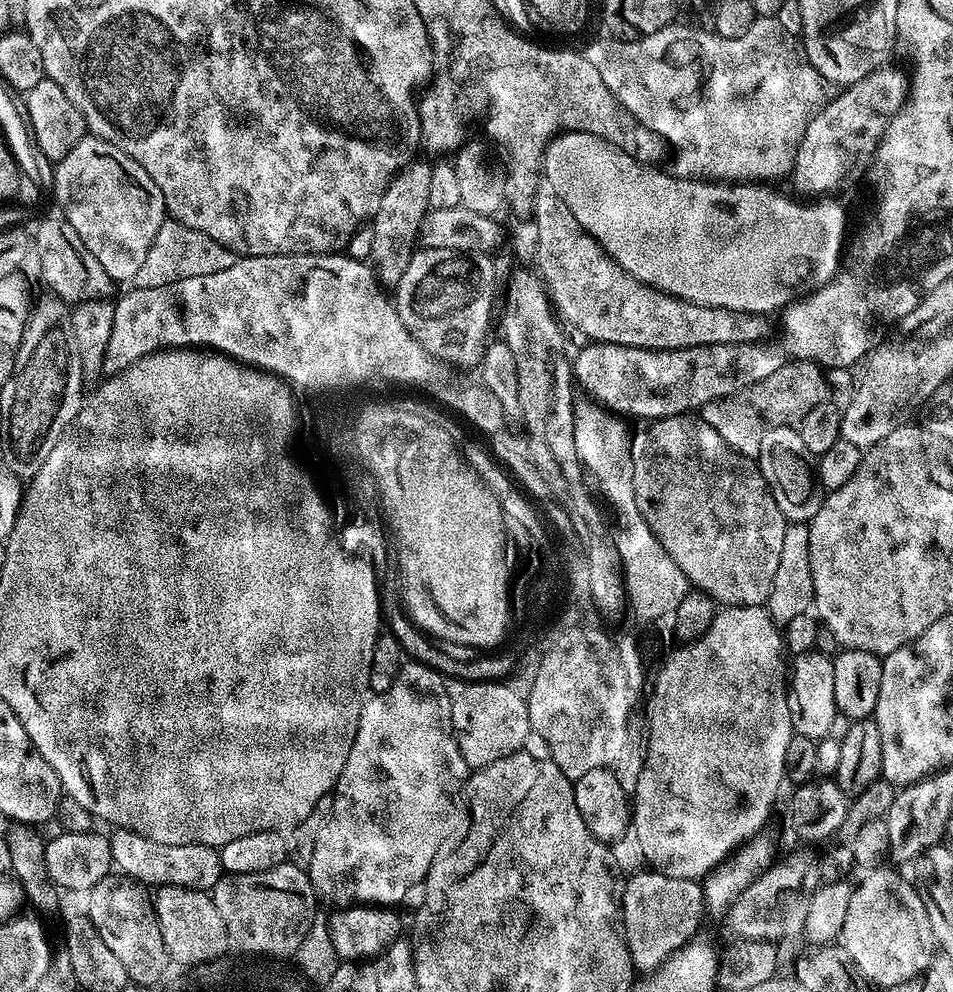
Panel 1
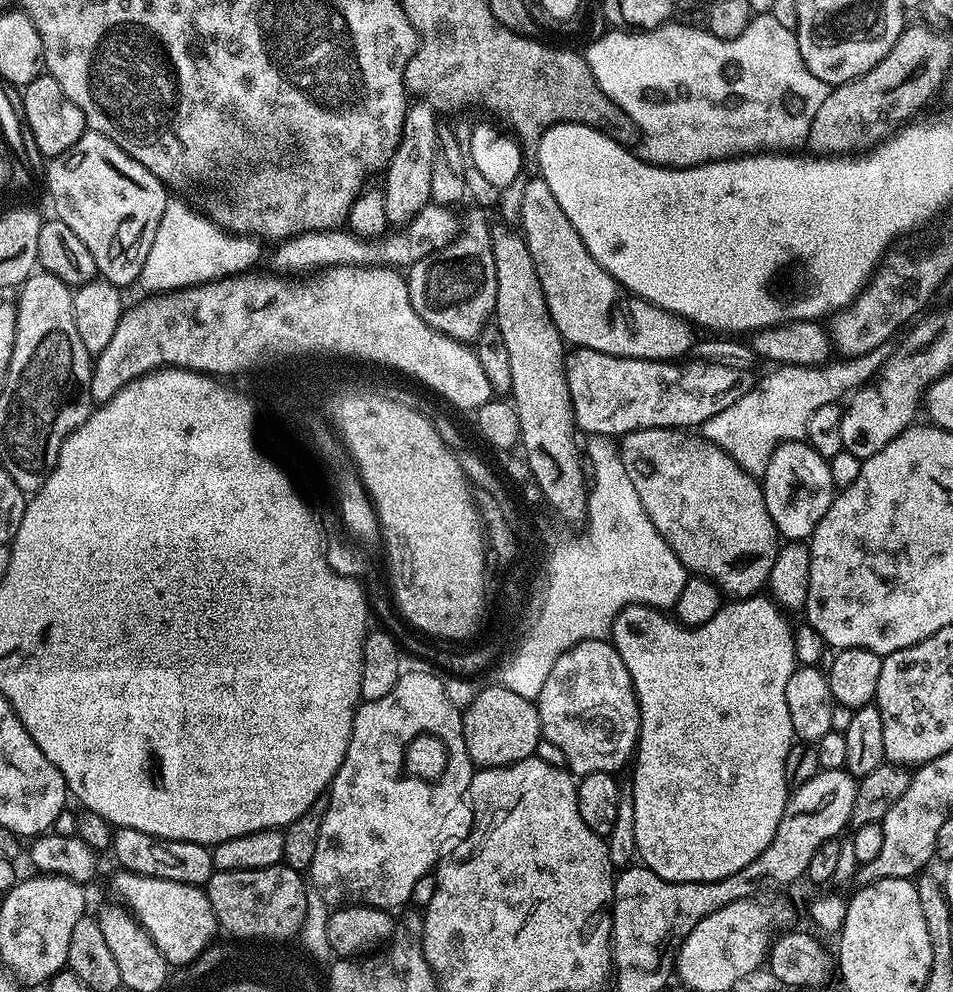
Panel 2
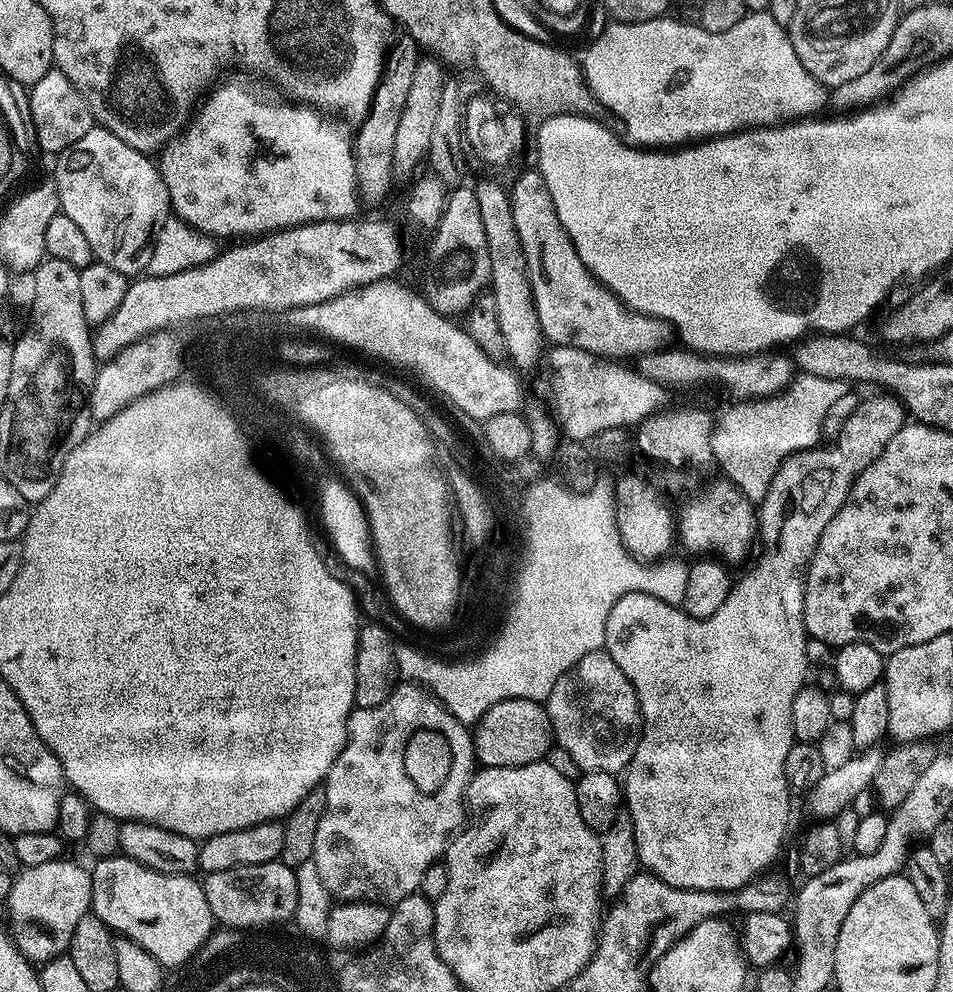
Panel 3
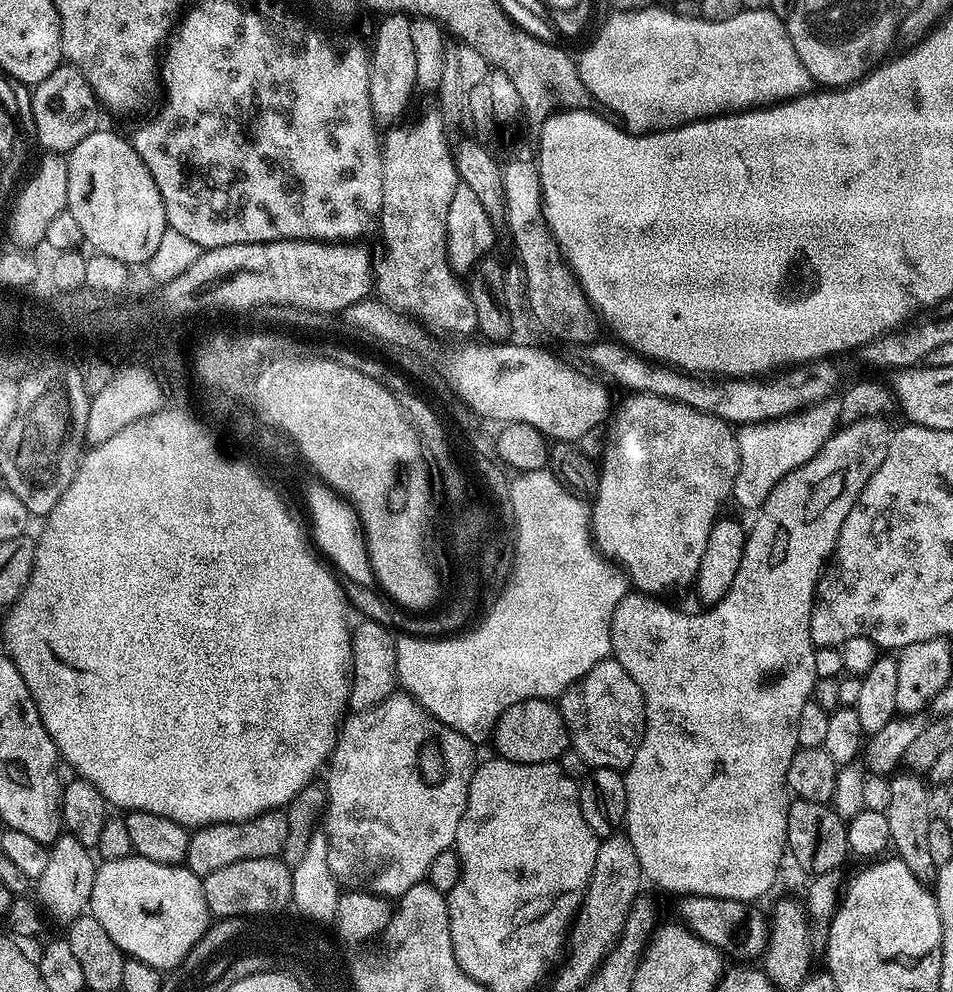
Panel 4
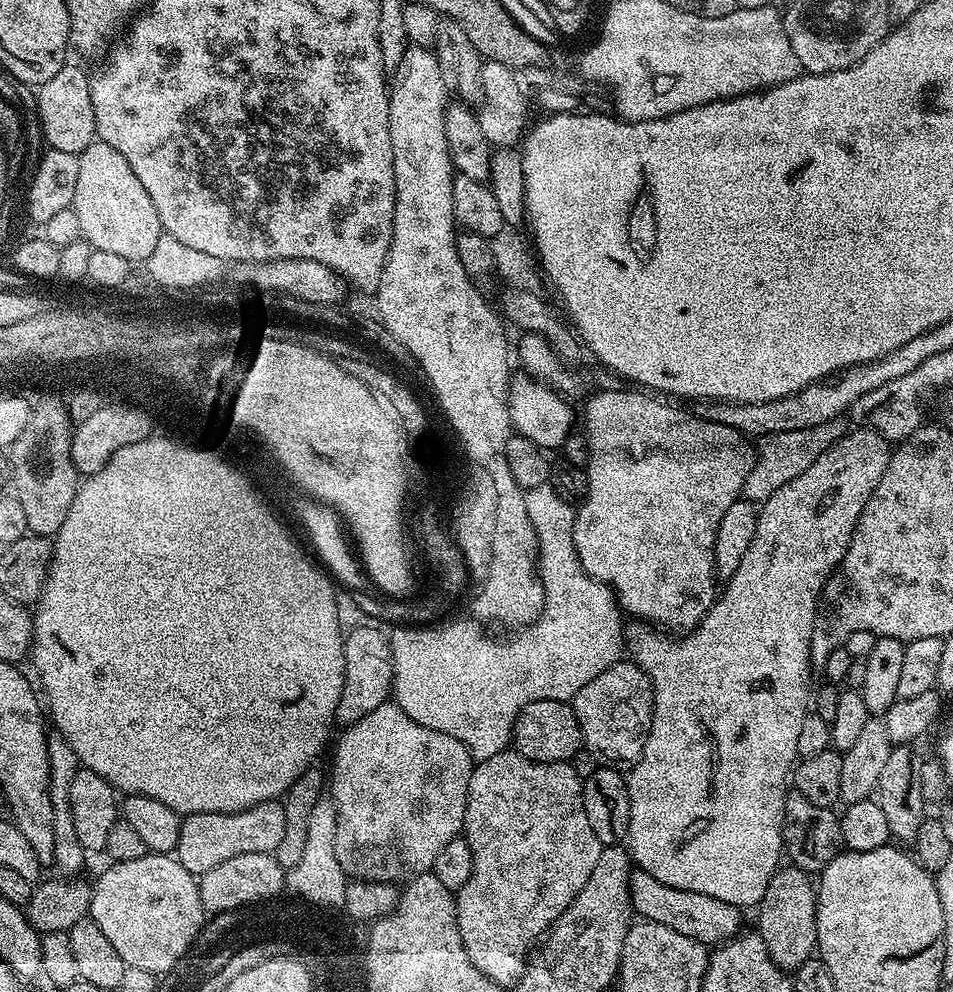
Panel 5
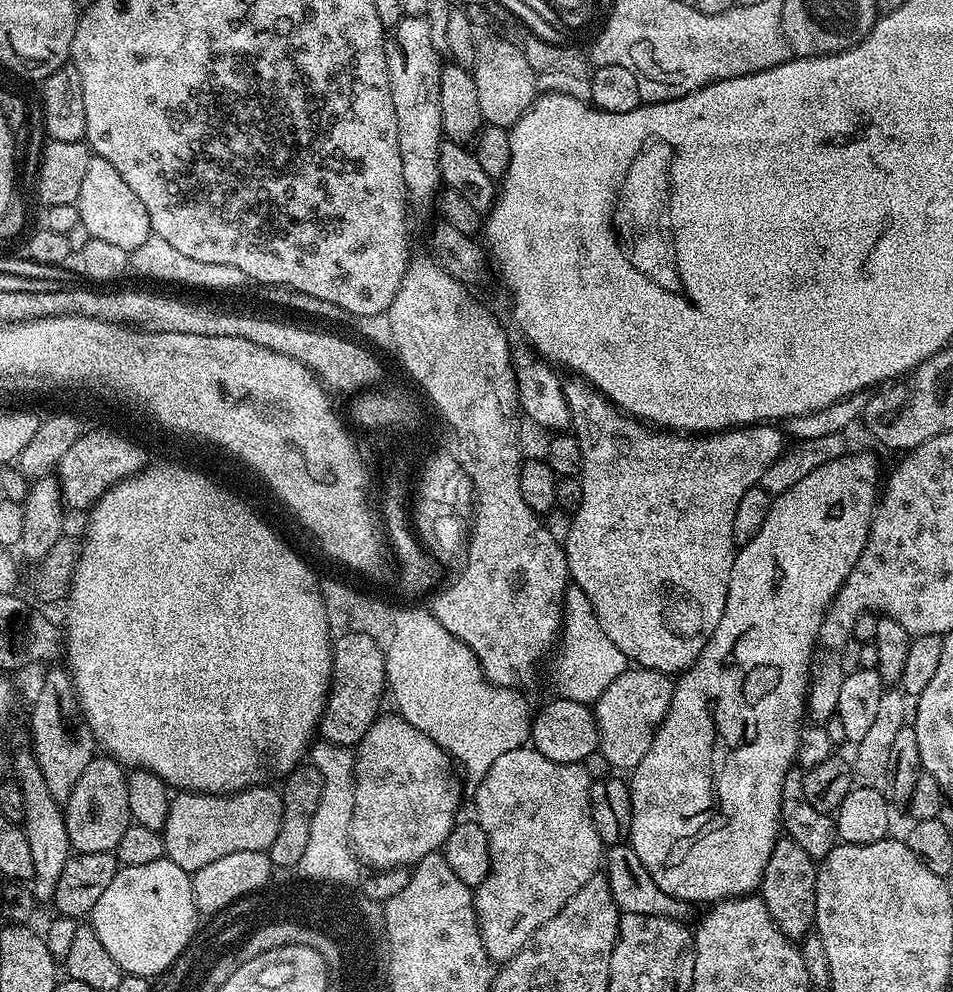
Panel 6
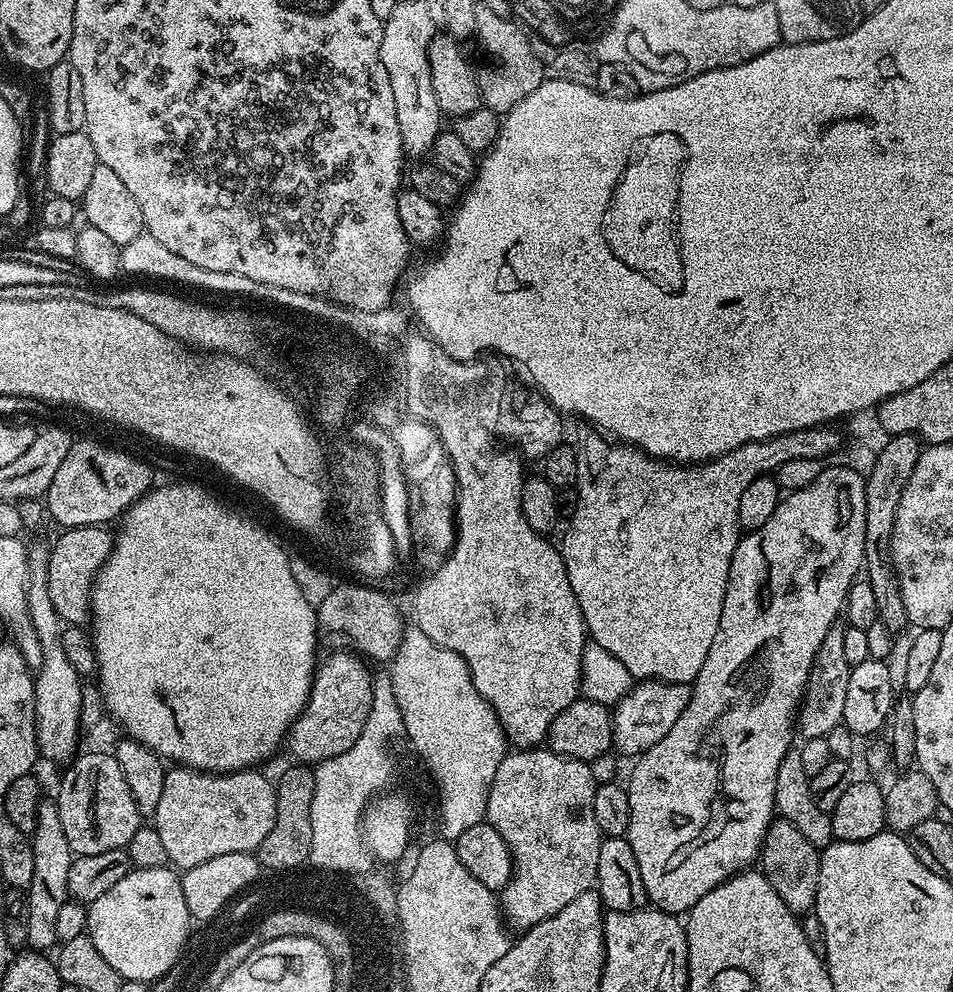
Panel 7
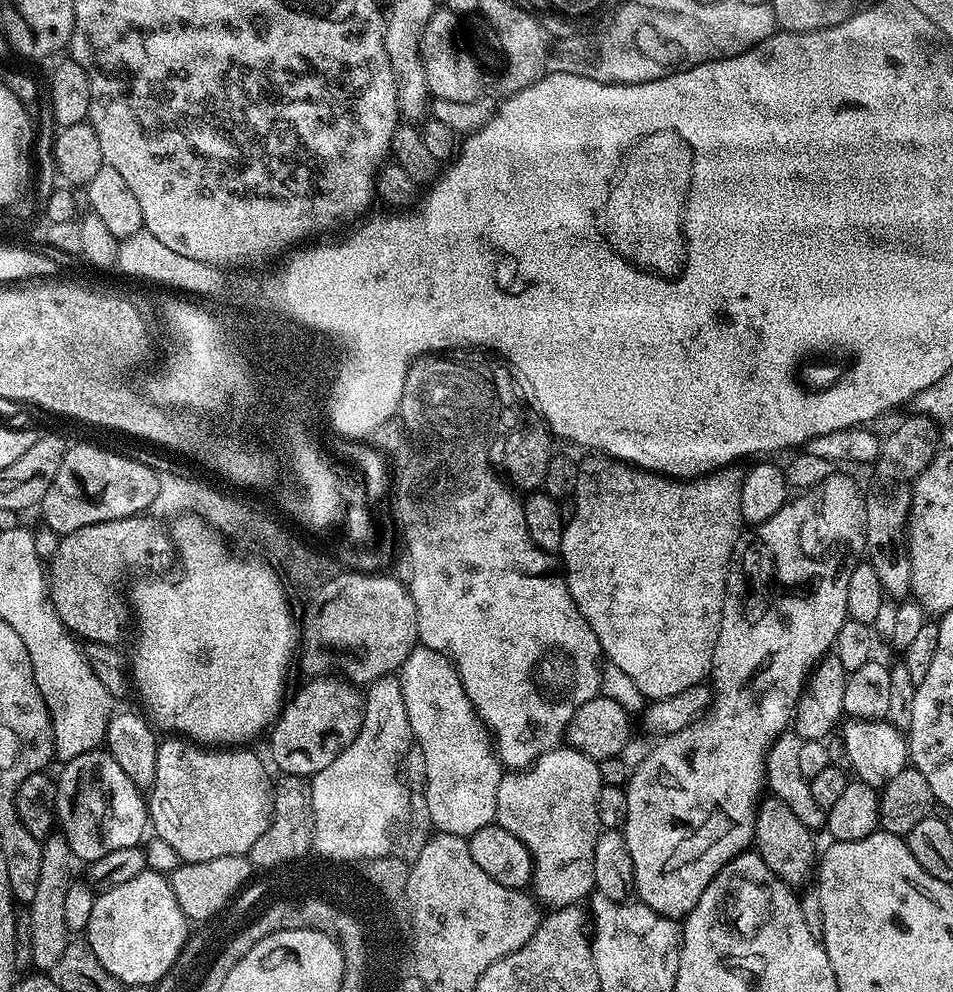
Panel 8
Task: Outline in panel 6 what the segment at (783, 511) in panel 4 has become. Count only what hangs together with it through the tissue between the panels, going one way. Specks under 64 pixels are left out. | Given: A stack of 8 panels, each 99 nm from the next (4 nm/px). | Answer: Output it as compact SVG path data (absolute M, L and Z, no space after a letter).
M853 451L847 456L826 462L822 466L818 466L818 470L810 470L810 474L806 474L806 478L802 478L802 482L790 490L786 490L783 494L775 497L770 506L770 514L766 514L766 518L762 522L762 530L758 530L758 534L754 534L754 538L748 541L737 551L734 558L734 566L730 570L730 590L726 594L726 610L722 610L722 618L718 622L718 626L714 630L714 634L710 638L710 642L706 642L706 646L702 650L702 654L691 664L686 671L679 673L678 679L675 681L672 690L672 701L670 702L670 710L666 714L666 718L661 722L660 727L656 729L656 736L650 742L650 750L646 750L646 758L642 758L642 762L638 762L638 766L631 769L630 787L632 789L632 835L630 843L634 854L638 854L638 858L642 862L642 866L646 866L646 870L650 870L650 878L654 878L654 882L658 882L658 886L662 890L666 890L666 894L670 894L679 900L687 900L693 905L703 906L711 905L713 902L727 900L733 896L746 896L755 893L760 886L760 880L764 877L766 870L766 862L770 862L770 850L774 850L778 837L782 832L780 823L780 799L782 798L782 782L786 778L786 774L793 771L794 761L796 759L796 747L798 746L798 738L800 730L806 720L806 701L808 698L808 671L812 665L812 652L816 649L816 639L820 633L820 627L824 621L824 615L828 612L828 607L832 605L832 600L838 594L838 590L844 584L845 578L850 574L850 570L854 570L854 566L858 562L858 558L862 554L862 550L868 541L868 531L872 525L872 517L874 509L878 504L878 488L876 492L876 483L880 480L880 472L876 469L876 460L872 456L867 456L864 452Z

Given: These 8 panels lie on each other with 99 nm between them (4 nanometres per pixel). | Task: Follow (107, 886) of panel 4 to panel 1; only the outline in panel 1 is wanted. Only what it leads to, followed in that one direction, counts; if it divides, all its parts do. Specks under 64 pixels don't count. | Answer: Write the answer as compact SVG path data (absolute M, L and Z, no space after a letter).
M166 886L154 892L156 917L162 926L162 938L166 942L166 950L173 961L195 966L207 965L210 960L218 960L224 956L224 927L222 914L218 914L218 906L214 906L211 895L207 892Z

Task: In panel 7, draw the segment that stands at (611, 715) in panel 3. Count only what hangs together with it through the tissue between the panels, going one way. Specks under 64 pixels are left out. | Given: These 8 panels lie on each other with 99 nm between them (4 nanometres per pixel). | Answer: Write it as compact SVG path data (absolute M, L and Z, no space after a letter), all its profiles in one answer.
M662 680L639 681L611 709L612 743L615 751L625 752L631 758L636 758L662 738L666 738L670 726L678 722L691 697L692 688L687 684L666 684Z

